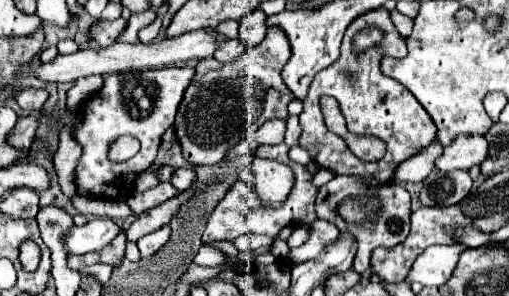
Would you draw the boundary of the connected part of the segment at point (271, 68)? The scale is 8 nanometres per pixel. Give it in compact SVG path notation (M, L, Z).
M270 26L266 38L242 52L234 62L222 64L216 58L202 58L194 68L196 74L192 84L186 88L176 114L176 136L182 146L182 156L198 166L218 164L226 150L238 144L244 138L244 124L250 116L250 122L256 122L254 128L260 128L266 120L286 120L286 106L294 100L294 94L282 82L282 68L290 58L290 42L284 30Z

